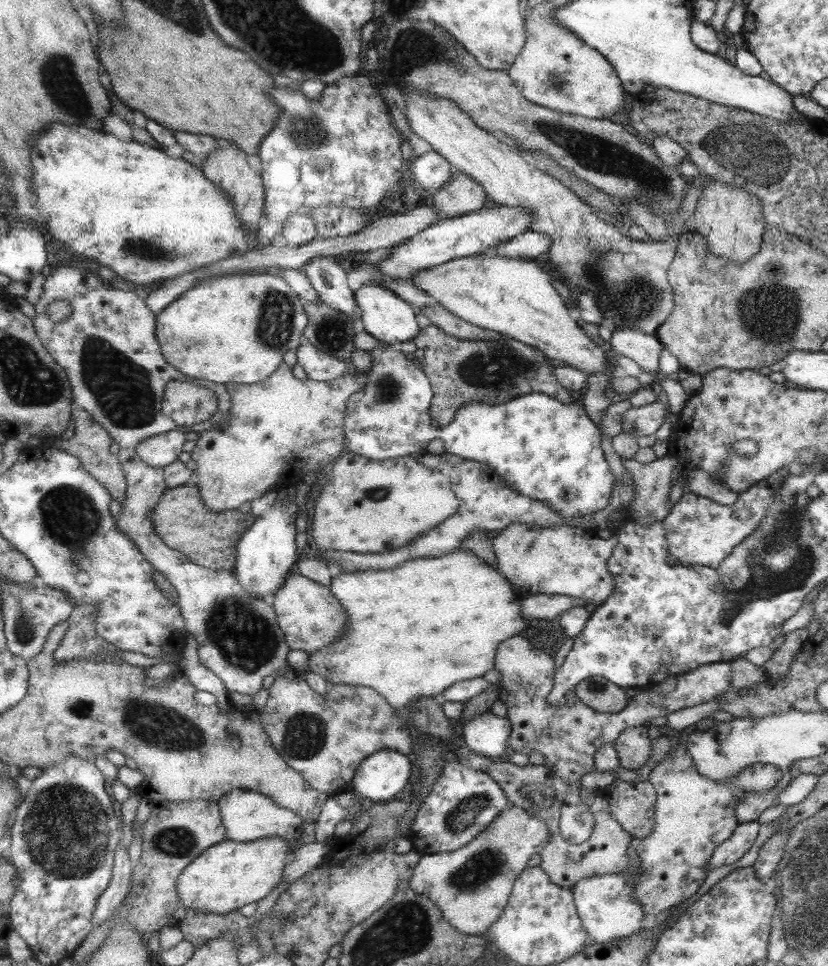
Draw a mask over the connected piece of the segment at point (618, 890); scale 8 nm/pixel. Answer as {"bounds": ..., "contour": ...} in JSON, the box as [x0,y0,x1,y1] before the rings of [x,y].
{"bounds":[573,873,647,945],"contour":[[[624,873],[594,875],[584,877],[574,885],[573,897],[576,899],[577,913],[585,929],[595,943],[604,945],[642,932],[642,923],[647,911],[643,903],[634,895],[634,884]]]}

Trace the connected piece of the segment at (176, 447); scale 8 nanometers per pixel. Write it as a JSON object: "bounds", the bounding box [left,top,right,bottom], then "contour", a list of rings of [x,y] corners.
{"bounds":[137,429,186,469],"contour":[[[176,429],[146,438],[137,446],[137,454],[150,467],[164,469],[179,461],[186,442],[186,431]]]}

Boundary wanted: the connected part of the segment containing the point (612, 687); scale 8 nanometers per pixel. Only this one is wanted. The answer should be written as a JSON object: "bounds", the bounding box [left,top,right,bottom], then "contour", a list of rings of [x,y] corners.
{"bounds":[574,675,630,714],"contour":[[[598,675],[585,678],[574,687],[574,690],[586,706],[606,714],[620,713],[630,699],[622,687]]]}

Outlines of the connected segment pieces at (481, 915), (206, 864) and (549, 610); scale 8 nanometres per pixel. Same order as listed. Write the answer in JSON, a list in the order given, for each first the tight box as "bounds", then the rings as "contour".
[{"bounds":[409,807,552,936],"contour":[[[511,807],[479,837],[461,849],[421,857],[410,873],[409,885],[437,903],[446,918],[463,934],[484,936],[509,904],[515,881],[552,841],[550,828],[536,814]]]},{"bounds":[177,838,289,914],"contour":[[[228,838],[206,849],[196,858],[177,882],[181,905],[193,911],[226,914],[242,906],[257,903],[282,881],[289,865],[288,844],[282,838],[264,838],[254,842],[233,842]]]},{"bounds":[522,594,586,621],"contour":[[[534,594],[522,602],[527,617],[546,621],[552,621],[574,607],[585,607],[586,605],[581,599],[562,594]]]}]

